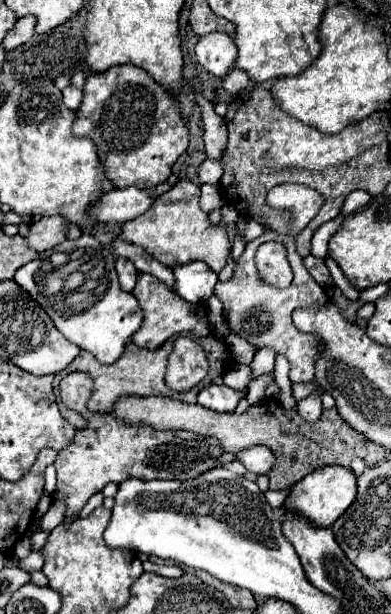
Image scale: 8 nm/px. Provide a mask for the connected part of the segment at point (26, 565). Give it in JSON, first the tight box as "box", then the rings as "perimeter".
{"box":[19,551,43,573],"perimeter":[[[33,551],[33,553],[29,553],[25,559],[21,559],[19,561],[19,569],[23,569],[23,571],[27,571],[27,573],[31,573],[31,571],[39,571],[43,567],[43,555],[37,551]]]}

